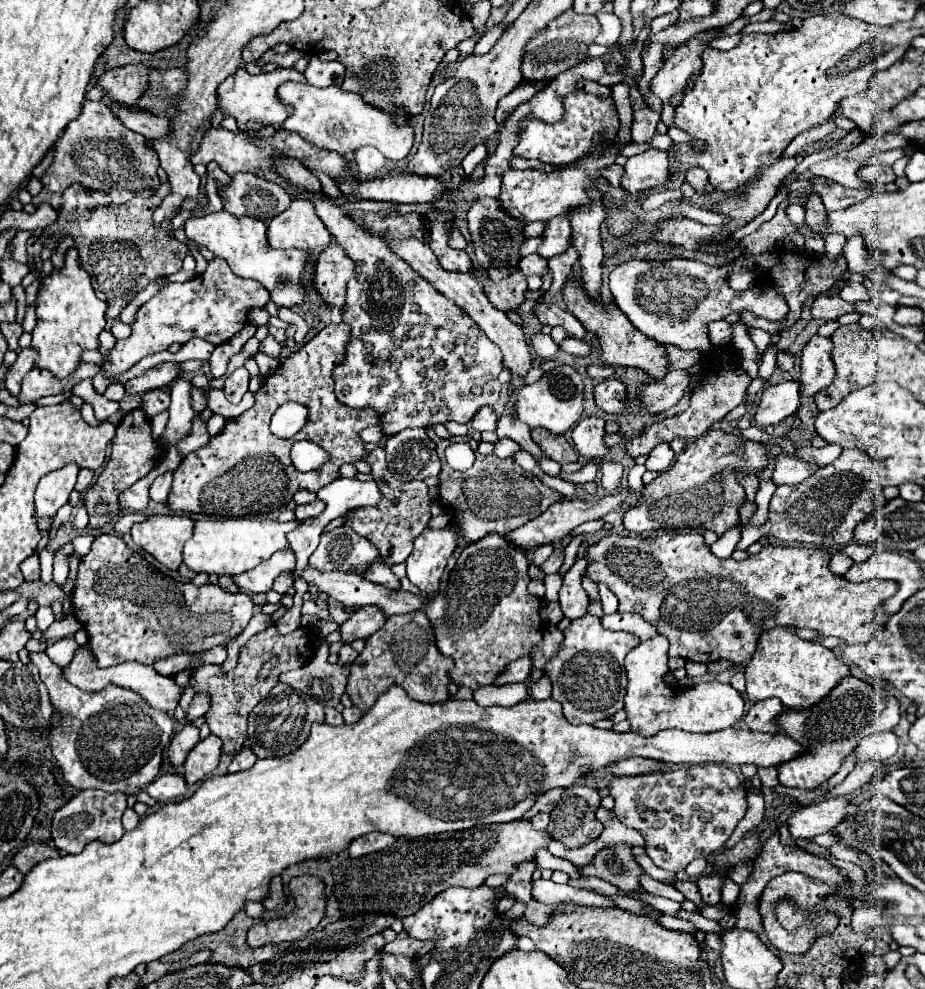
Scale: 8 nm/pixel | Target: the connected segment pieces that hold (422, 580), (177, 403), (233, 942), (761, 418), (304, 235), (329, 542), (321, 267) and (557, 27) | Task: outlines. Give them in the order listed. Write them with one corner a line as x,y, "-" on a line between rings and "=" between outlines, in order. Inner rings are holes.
426,527
414,541
414,551
406,559
408,579
420,589
422,595
434,595
440,585
442,571
450,555
458,547
460,533
454,527
432,529
=
182,375
176,377
176,381
170,387
172,393
172,403
170,403
170,419
168,419
168,429
164,431
164,435
160,437
160,441
164,445
172,445
176,443
180,437
184,437
190,427
192,427
192,417
194,417
194,409
192,409
192,383
188,379
184,379
=
242,911
242,915
236,915
222,931
214,935
204,935
202,939
194,939
194,943
186,943
186,947
174,951
172,955
166,955
164,959
184,959
200,949
210,949
210,961
236,965
236,959
242,959
242,955
250,953
250,949
246,947
246,933
252,927
252,923
252,917
248,917
=
786,381
778,385
770,385
760,399
760,405
756,409
756,423
758,425
776,425
782,419
796,415
802,407
802,395
800,395
800,383
798,381
=
294,199
278,217
268,223
268,243
274,249
320,249
332,243
332,235
315,213
309,200
=
340,525
322,535
318,549
310,555
310,565
320,573
348,571
352,567
364,571
376,557
378,549
366,537
354,533
348,525
=
336,245
328,247
318,257
318,271
314,273
314,289
328,307
342,309
346,303
346,283
354,275
354,263
346,251
=
566,11
566,15
560,15
550,23
550,27
536,35
530,45
526,47
526,55
522,59
522,75
530,81
550,81
562,71
586,61
588,47
594,43
594,39
600,35
602,25
594,15
574,15
574,11

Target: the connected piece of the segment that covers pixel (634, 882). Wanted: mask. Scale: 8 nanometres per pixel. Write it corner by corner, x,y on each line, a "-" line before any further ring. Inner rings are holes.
618,843
612,847
604,847
580,871
582,875
598,877
598,879
612,883
624,895
644,893
640,885
640,875
644,873
644,869
638,865
636,855
630,851
632,851
630,843

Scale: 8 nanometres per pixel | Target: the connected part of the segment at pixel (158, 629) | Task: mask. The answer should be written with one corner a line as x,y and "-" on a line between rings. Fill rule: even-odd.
108,533
96,537
90,553
82,557
70,601
74,617
88,631
88,643
100,667
112,667
124,661
140,661
152,665
172,655
208,651
242,633
254,615
254,601
250,595
228,593
218,585
196,587
194,583
176,581
150,565
140,553
132,551
132,547
128,547
120,537

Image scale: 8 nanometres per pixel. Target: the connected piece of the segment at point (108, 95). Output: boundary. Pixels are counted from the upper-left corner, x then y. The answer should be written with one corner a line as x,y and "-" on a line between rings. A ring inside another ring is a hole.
124,65
100,75
96,87
104,93
102,101
124,107
134,105
134,99
142,95
142,83
146,83
146,69
146,65

